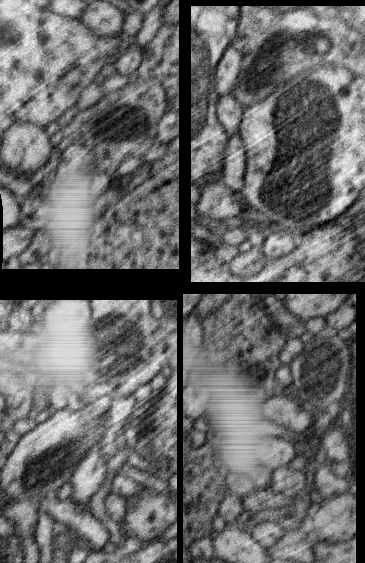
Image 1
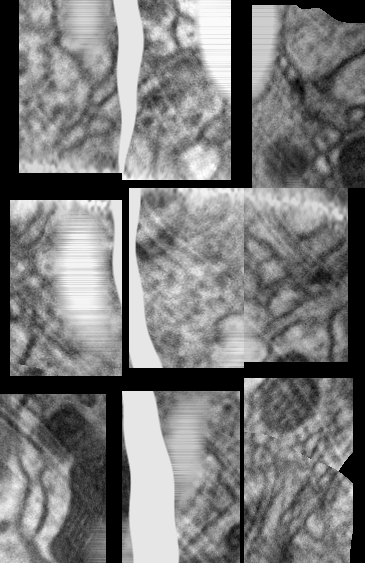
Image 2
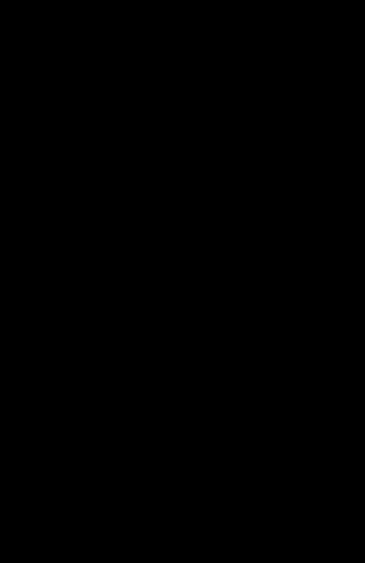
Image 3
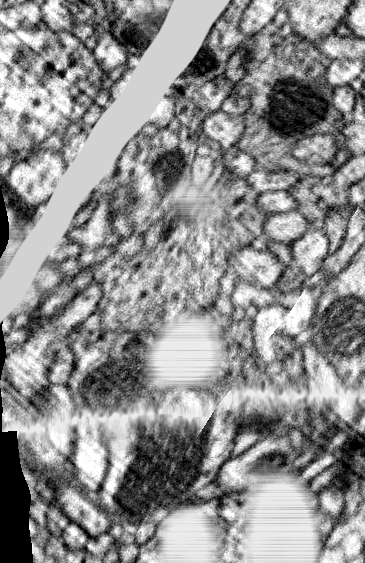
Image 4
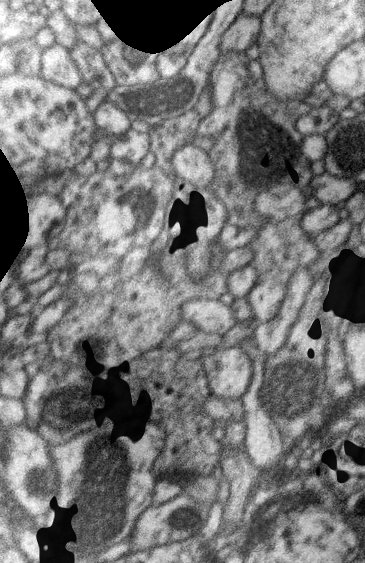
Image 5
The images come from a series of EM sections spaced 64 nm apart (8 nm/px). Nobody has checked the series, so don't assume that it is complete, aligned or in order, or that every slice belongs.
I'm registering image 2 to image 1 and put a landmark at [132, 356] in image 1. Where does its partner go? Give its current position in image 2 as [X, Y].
[299, 412]

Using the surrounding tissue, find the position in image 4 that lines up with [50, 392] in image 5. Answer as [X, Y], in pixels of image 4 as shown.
[95, 369]

